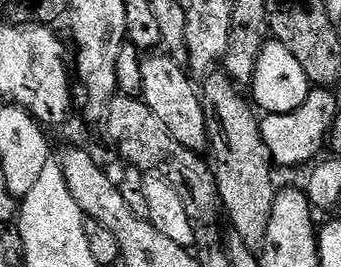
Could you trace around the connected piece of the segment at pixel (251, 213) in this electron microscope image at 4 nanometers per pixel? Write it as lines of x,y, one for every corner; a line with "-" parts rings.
226,72
210,73
202,84
201,97
207,117
209,150
215,153
213,169
219,194
223,198
226,221
229,226
231,222
230,229
241,236
250,250
258,251
267,239
269,216
273,216
277,193
275,178
271,175
271,153
263,139
263,127
260,119
255,119
256,107
248,99
248,103
243,99
239,91
242,89

